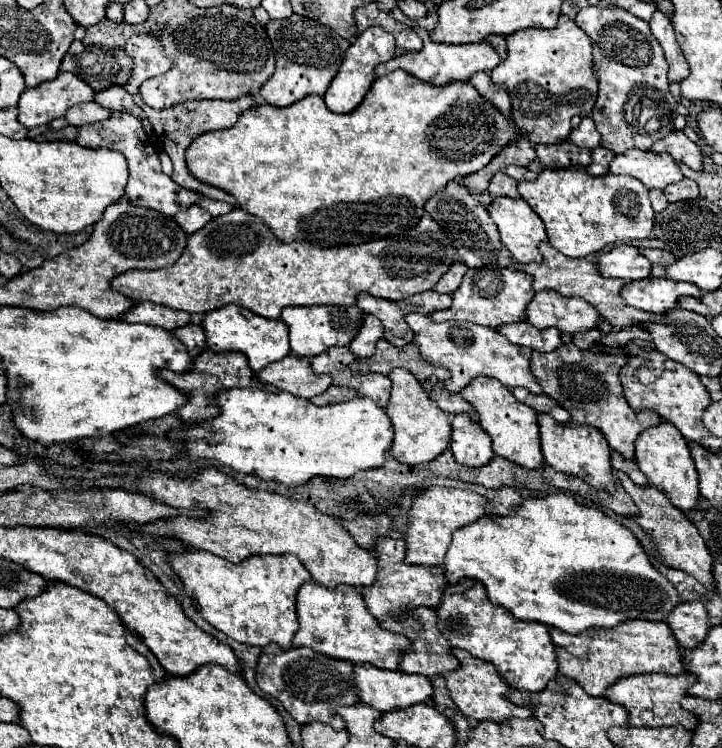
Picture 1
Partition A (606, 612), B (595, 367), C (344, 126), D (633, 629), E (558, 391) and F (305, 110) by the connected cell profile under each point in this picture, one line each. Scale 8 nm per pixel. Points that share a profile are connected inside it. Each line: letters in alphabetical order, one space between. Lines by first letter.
A
B E
C F
D

